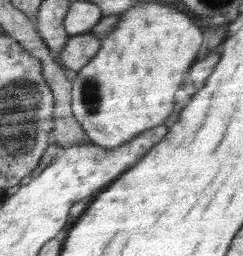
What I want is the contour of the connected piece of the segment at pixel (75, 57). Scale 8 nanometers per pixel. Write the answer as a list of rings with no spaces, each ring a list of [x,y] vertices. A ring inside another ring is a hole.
[[[90,32],[70,35],[60,55],[60,63],[77,72],[91,63],[91,60],[99,53],[101,44],[102,39],[94,37]]]

